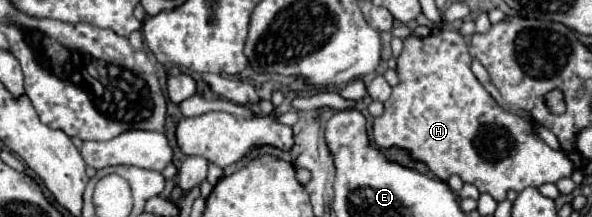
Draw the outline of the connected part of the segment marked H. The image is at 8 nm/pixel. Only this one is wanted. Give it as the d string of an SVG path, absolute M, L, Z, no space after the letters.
M443 29L441 33L429 35L425 39L417 37L417 41L413 35L405 37L395 71L399 75L399 83L385 101L383 115L373 119L373 141L377 147L405 149L413 161L423 161L441 181L447 181L451 175L459 175L461 181L475 185L481 193L489 193L495 201L503 201L509 189L519 193L525 187L555 183L557 179L569 177L573 173L573 163L565 153L547 147L547 143L535 135L533 127L525 119L503 111L481 87L471 71L467 39L459 31Z

